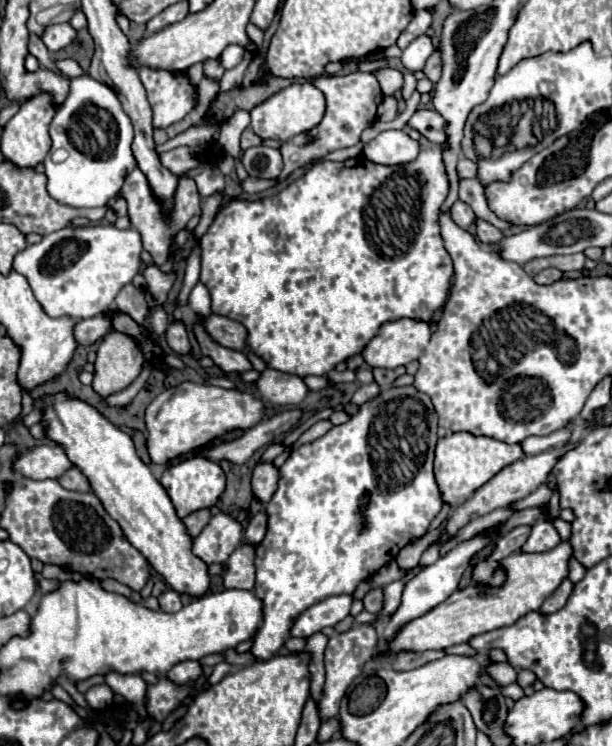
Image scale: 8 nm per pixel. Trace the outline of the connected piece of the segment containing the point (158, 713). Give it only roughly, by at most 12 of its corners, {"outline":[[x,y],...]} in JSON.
{"outline":[[165,676],[147,688],[147,712],[165,720],[187,698],[189,686]]}

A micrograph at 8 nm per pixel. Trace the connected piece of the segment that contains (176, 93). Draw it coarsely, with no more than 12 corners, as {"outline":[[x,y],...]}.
{"outline":[[139,68],[155,128],[197,106],[187,74]]}

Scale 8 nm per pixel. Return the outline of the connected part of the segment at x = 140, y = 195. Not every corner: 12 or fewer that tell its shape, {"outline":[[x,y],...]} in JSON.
{"outline":[[135,168],[121,188],[131,226],[157,266],[173,238],[201,216],[193,178],[181,178],[167,212]]}

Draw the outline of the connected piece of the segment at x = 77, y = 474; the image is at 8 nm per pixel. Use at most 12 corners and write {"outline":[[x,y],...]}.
{"outline":[[77,468],[61,474],[59,484],[67,490],[87,492],[89,482]]}

